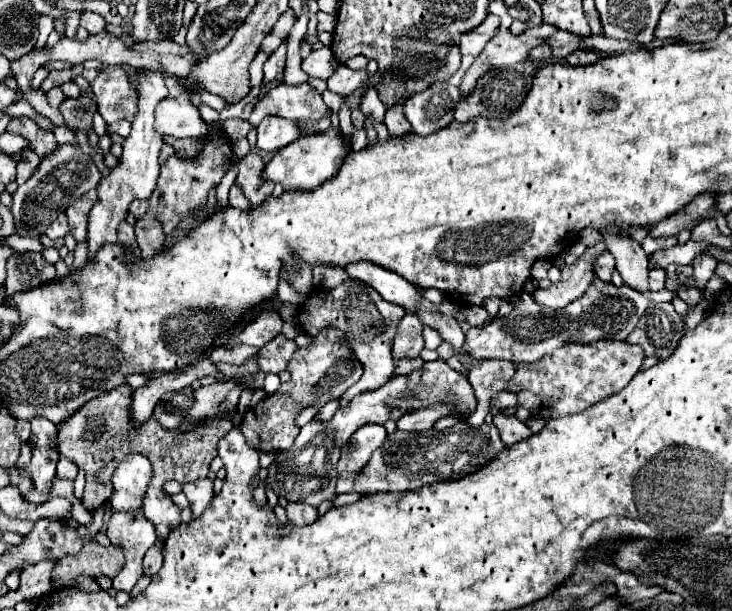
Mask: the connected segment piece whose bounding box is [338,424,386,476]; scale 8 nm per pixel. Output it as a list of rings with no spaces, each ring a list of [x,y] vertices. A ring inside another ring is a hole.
[[[368,424],[364,428],[358,428],[354,436],[344,444],[340,450],[340,460],[338,460],[338,474],[348,472],[348,476],[356,476],[360,468],[370,460],[372,452],[380,448],[380,444],[386,440],[386,430],[378,424]]]

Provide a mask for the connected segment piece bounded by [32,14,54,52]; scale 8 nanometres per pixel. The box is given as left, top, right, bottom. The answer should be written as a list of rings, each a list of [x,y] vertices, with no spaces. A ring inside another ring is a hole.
[[[40,14],[38,18],[38,40],[32,50],[32,52],[38,52],[46,45],[48,36],[54,30],[54,21],[49,15]]]

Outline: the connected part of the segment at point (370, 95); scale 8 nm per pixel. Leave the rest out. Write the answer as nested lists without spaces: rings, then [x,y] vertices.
[[[374,87],[366,90],[361,101],[361,110],[364,115],[372,115],[379,122],[384,120],[386,108],[382,102],[380,102],[378,93]]]

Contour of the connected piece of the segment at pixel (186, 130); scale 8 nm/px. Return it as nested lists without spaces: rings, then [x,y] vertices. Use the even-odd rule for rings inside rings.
[[[186,94],[178,98],[164,98],[156,106],[156,132],[172,138],[200,138],[208,134],[206,122],[200,118],[198,108]]]

